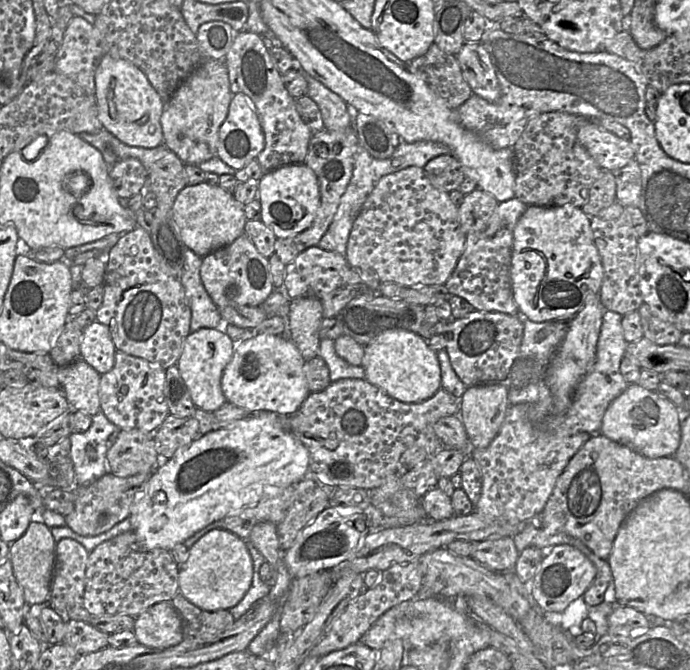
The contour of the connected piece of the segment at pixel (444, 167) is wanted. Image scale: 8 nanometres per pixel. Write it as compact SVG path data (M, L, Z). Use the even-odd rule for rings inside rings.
M451 153L432 158L423 169L430 182L437 189L447 193L459 190L465 178L459 161Z

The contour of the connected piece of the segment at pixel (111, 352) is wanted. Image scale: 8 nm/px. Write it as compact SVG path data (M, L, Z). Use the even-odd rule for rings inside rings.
M95 321L84 328L80 343L80 358L100 375L114 367L116 351L106 325Z

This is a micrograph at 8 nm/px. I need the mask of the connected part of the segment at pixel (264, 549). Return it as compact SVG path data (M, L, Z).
M268 521L256 524L246 541L252 543L272 566L273 570L278 569L281 564L282 551L279 546L277 525Z

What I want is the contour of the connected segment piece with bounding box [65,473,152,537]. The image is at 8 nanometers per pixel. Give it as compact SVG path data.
M106 473L95 482L77 489L72 513L65 516L66 526L81 536L96 536L110 530L117 523L128 518L135 494L143 489L152 473L139 473L120 478Z

